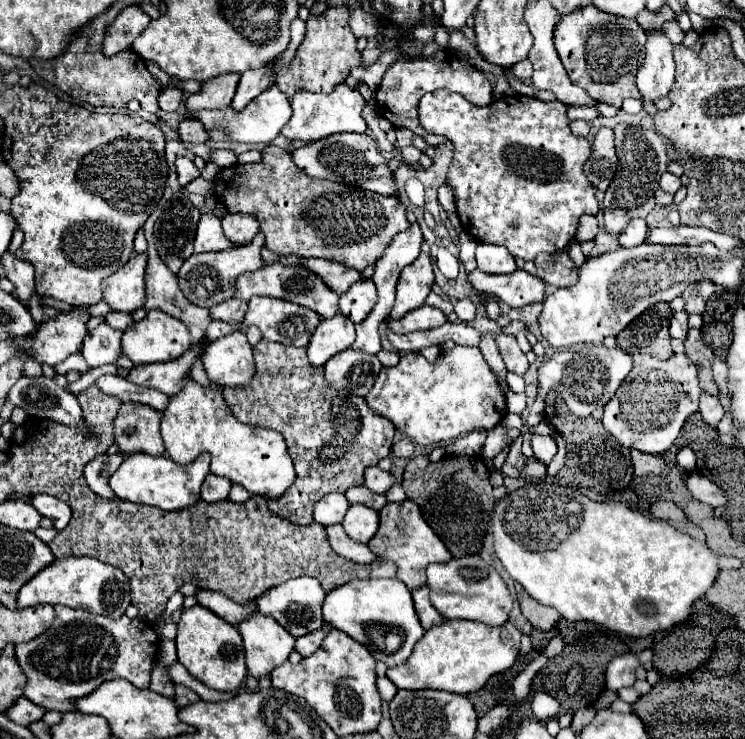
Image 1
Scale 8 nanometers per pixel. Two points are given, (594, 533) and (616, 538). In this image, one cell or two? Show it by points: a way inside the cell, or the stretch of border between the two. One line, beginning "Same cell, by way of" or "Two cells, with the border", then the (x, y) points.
Same cell, by way of (605, 537)

